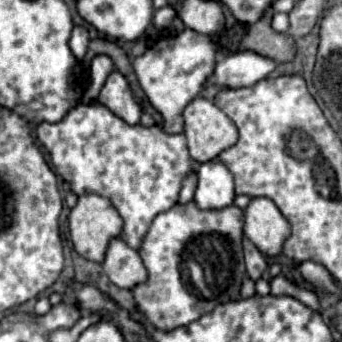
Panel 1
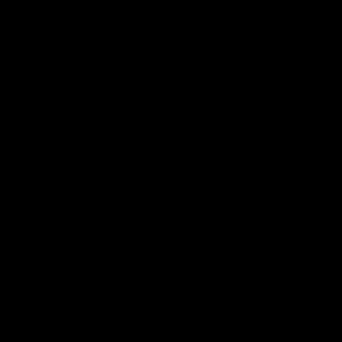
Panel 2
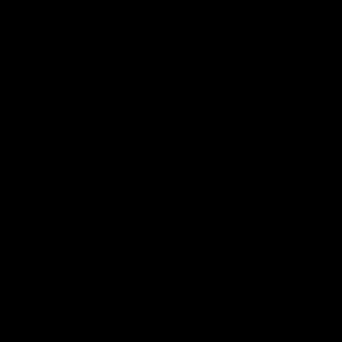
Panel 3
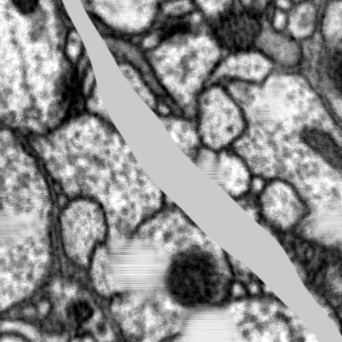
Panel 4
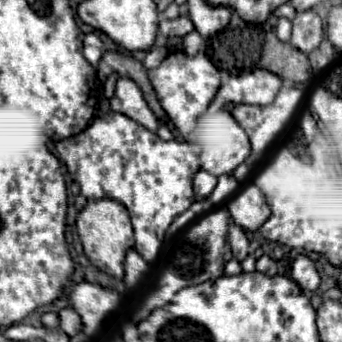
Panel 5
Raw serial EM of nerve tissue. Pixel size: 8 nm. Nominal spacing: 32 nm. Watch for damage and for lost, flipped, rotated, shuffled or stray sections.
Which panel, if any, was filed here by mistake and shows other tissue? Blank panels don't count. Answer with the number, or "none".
none

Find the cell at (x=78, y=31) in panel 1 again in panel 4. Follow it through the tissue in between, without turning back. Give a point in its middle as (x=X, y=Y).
(x=74, y=47)

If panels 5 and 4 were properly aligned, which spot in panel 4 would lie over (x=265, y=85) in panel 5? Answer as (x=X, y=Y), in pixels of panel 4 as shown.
(x=258, y=66)

